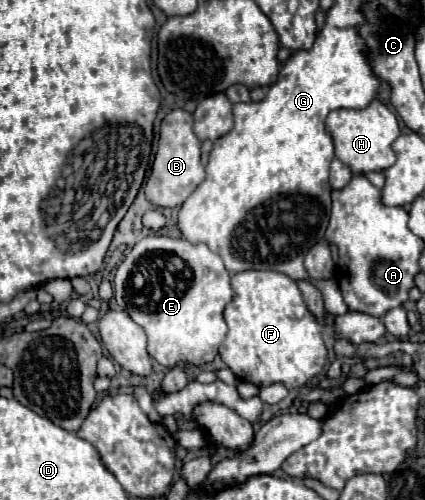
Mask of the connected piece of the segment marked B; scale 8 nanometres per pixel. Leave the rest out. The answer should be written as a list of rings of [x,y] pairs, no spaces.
[[[184,109],[170,111],[160,123],[160,139],[156,159],[146,181],[146,199],[154,207],[178,207],[204,181],[204,167],[200,163],[200,139],[192,131],[192,115]]]

